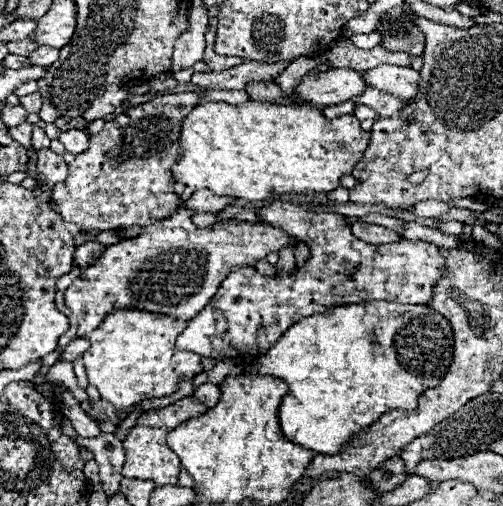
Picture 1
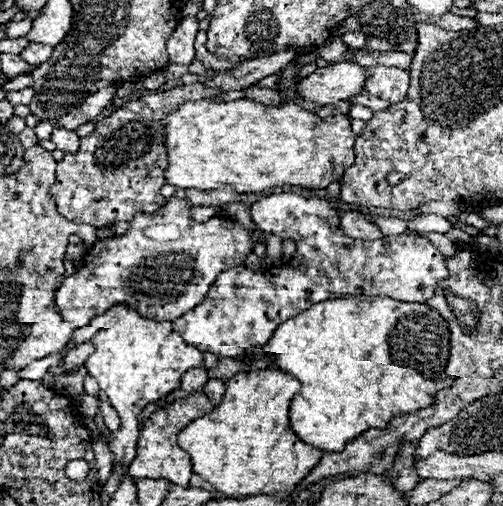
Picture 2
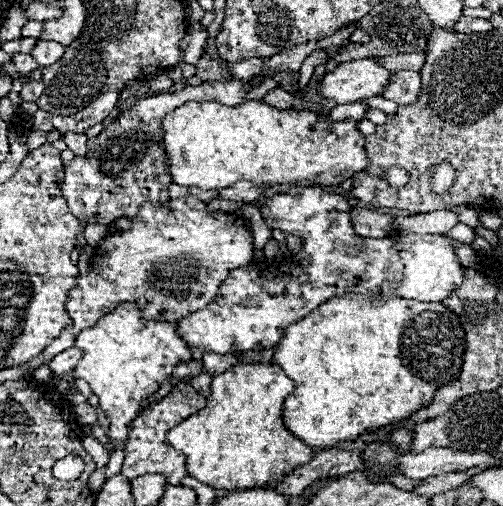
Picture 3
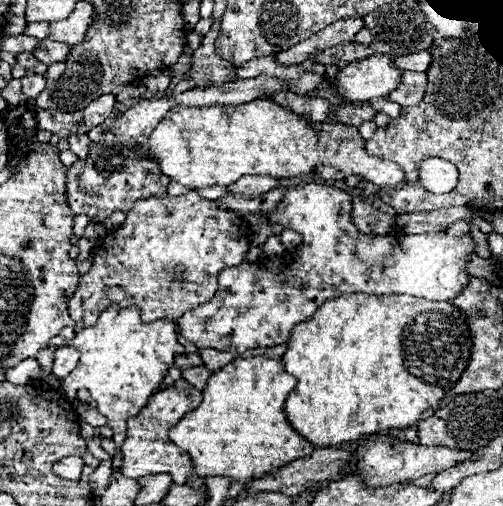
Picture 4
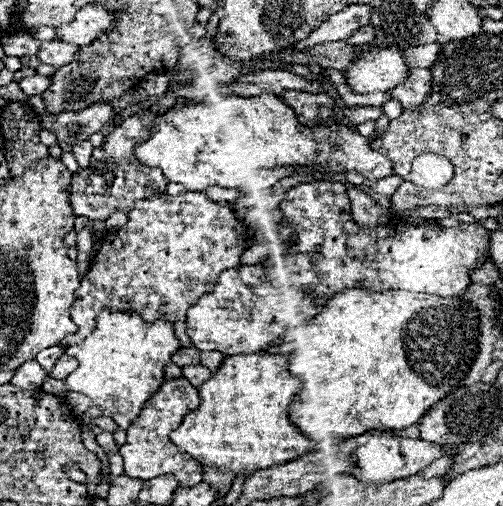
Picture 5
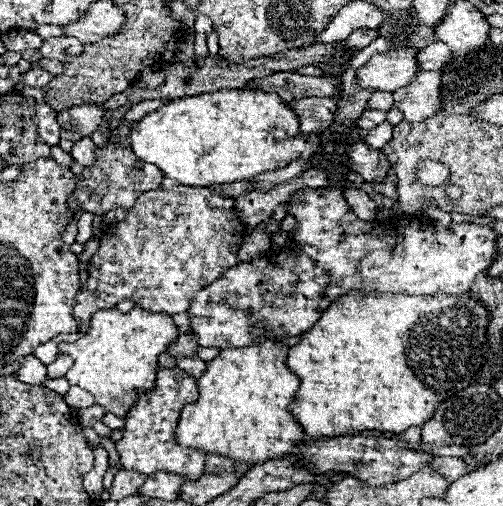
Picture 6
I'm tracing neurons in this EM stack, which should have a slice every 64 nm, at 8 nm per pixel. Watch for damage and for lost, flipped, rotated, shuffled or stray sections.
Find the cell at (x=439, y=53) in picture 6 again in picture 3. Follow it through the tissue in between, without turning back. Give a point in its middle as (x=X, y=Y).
(x=402, y=62)

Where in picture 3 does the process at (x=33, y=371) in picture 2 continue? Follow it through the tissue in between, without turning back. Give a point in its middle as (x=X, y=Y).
(x=171, y=262)

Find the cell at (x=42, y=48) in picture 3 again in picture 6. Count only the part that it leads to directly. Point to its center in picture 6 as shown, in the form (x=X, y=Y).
(x=63, y=49)

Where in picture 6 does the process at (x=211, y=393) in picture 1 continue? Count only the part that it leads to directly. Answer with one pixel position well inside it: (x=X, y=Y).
(x=195, y=367)

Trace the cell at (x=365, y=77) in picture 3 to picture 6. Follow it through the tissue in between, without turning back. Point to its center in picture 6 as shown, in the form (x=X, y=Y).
(x=390, y=71)

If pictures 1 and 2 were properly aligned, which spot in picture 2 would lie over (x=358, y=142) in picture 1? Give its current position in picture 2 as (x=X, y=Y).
(x=349, y=141)

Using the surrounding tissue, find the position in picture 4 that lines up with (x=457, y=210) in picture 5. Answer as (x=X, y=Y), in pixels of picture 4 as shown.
(x=458, y=213)

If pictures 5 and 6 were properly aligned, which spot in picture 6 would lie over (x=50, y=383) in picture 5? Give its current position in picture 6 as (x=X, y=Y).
(x=49, y=380)

